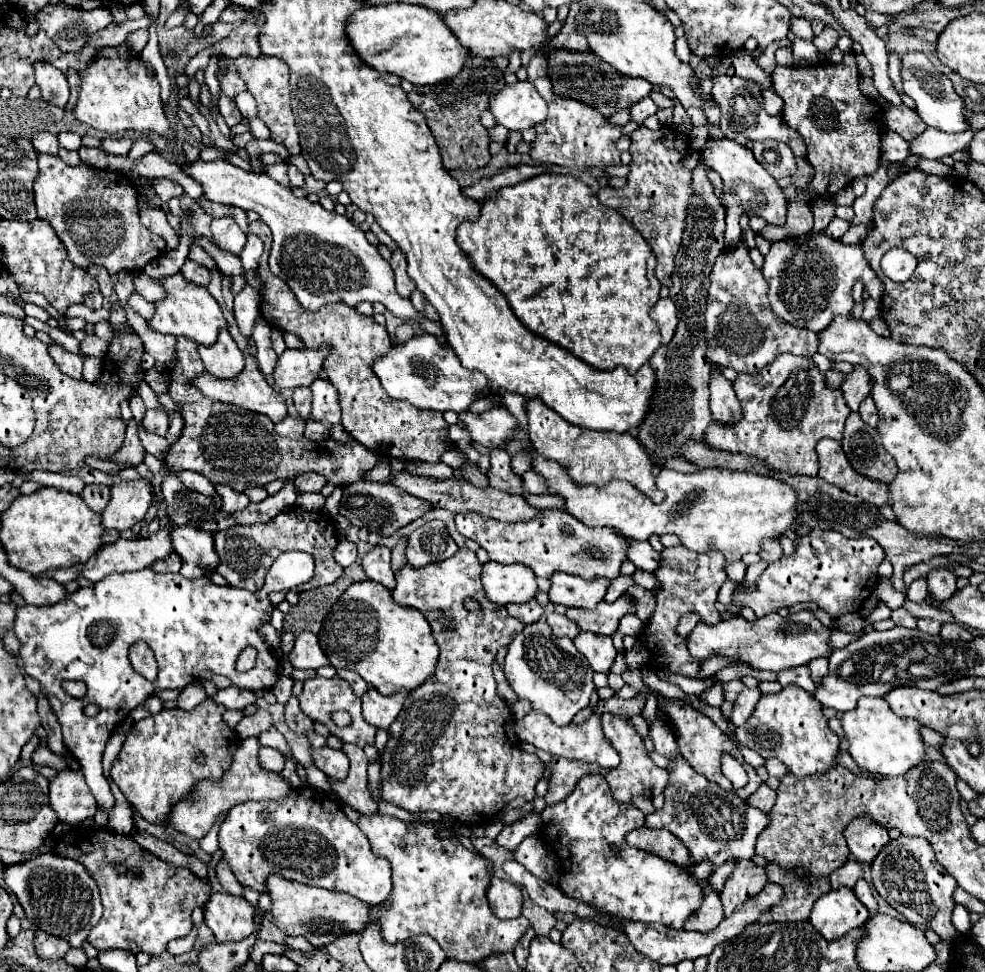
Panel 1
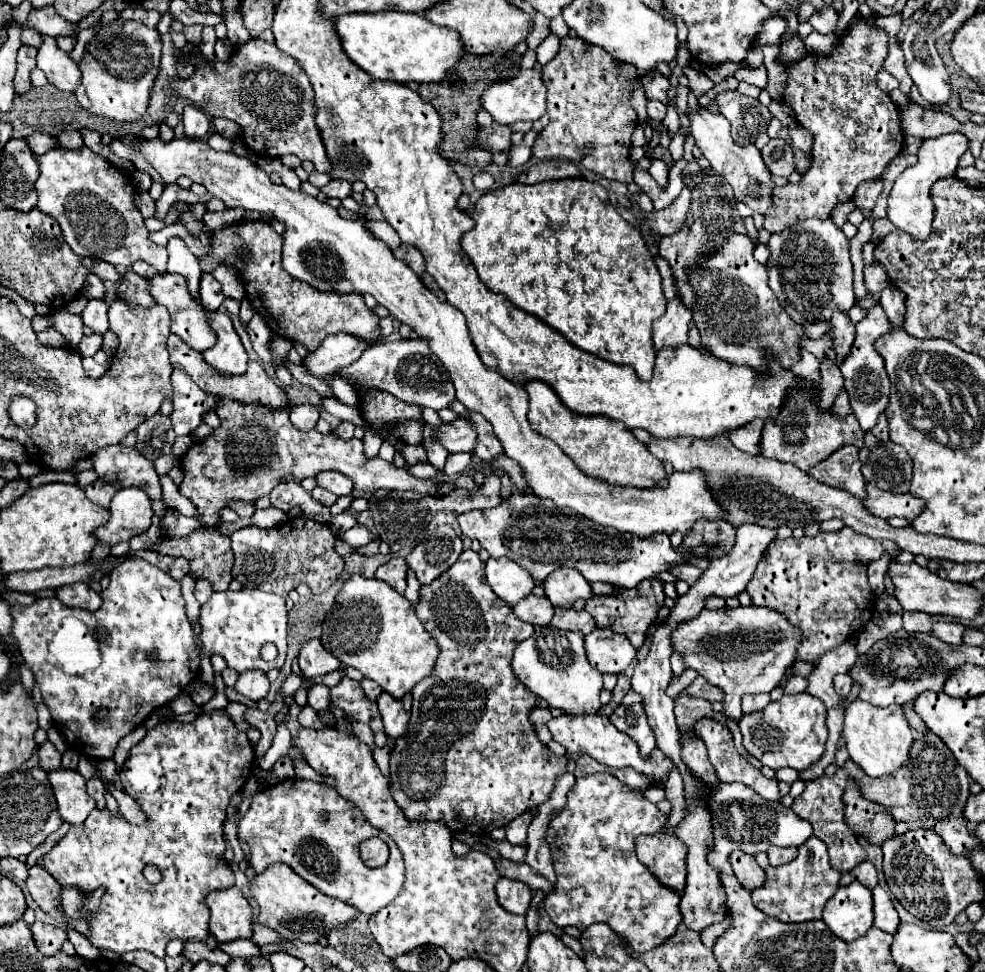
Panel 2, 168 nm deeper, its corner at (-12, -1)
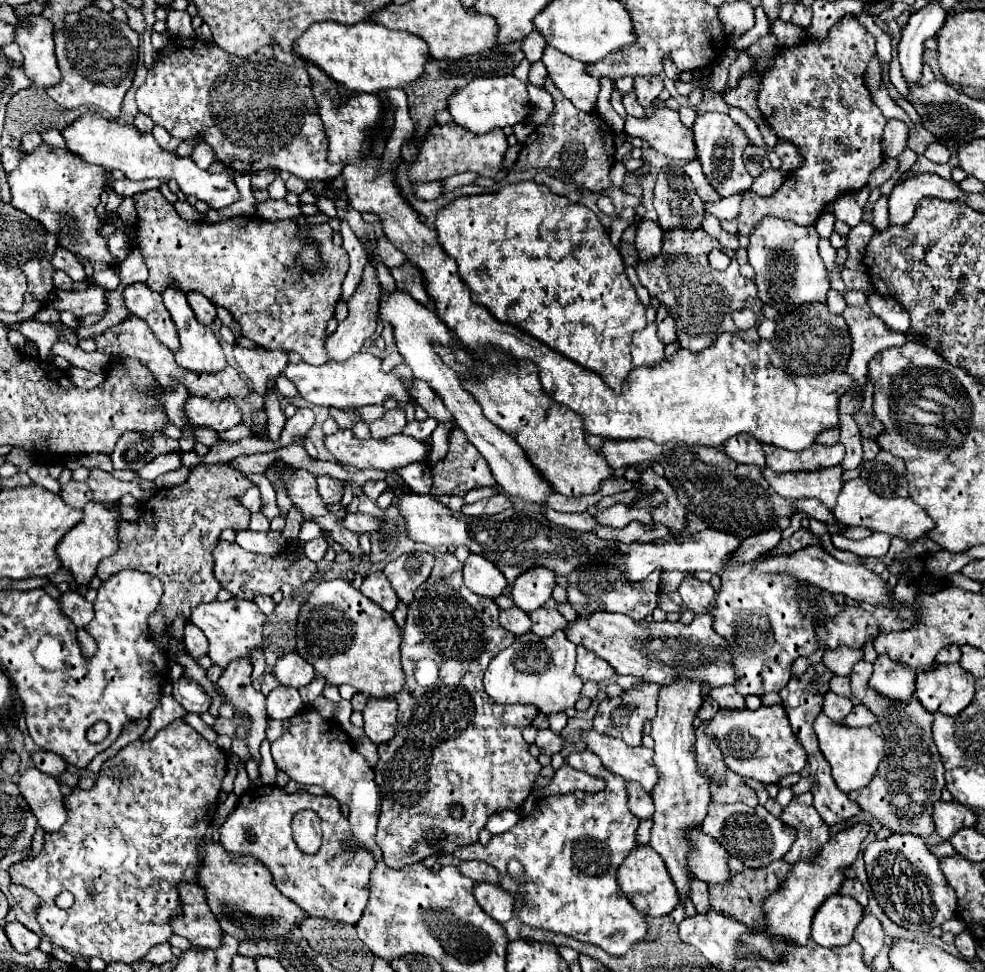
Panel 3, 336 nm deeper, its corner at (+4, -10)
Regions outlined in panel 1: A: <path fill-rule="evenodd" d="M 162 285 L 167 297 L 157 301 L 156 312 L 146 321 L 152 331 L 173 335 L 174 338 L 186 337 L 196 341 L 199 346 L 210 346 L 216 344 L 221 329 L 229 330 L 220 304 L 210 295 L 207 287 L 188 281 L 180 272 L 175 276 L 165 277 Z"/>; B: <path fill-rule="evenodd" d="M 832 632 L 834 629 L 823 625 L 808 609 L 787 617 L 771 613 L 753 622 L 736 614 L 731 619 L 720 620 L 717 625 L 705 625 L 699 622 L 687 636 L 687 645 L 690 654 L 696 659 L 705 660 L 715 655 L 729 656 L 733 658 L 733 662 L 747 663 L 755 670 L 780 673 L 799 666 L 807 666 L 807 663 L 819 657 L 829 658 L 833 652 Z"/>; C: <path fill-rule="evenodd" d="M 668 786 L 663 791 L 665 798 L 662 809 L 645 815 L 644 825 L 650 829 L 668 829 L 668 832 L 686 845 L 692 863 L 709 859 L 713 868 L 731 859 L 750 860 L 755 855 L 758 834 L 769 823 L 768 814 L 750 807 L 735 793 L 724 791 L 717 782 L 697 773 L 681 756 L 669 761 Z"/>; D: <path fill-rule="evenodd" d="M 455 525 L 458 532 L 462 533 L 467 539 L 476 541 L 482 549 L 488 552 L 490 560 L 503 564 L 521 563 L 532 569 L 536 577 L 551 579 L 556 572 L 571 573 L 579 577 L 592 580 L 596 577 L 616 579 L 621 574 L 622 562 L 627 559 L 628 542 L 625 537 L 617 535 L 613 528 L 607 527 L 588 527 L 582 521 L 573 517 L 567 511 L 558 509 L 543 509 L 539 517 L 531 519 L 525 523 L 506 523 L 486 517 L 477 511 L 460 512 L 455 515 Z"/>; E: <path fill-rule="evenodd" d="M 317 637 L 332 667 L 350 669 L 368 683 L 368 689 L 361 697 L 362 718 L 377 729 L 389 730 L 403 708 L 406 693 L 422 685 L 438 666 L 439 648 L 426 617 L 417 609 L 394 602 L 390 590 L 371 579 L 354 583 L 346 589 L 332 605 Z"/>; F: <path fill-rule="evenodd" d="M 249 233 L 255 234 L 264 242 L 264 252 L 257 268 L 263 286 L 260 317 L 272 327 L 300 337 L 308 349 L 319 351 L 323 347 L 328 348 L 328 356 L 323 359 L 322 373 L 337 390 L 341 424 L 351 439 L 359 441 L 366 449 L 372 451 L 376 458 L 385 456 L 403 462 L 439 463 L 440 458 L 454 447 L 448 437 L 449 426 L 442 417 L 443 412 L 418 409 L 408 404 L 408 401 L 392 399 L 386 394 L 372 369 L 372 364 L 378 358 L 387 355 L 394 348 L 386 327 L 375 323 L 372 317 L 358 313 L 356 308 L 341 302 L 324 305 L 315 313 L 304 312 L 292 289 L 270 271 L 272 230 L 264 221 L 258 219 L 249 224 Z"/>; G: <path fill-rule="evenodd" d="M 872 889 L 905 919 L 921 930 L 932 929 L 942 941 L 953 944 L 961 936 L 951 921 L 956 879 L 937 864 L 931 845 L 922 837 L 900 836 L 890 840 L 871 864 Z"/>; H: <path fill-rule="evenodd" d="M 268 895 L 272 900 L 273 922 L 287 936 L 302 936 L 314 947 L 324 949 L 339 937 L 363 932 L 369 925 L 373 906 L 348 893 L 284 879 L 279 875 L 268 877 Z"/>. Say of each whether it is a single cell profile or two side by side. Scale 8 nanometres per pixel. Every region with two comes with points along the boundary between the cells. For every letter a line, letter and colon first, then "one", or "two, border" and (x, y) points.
A: one
B: one
C: one
D: one
E: two, border (369, 686), (374, 686), (385, 695), (399, 691), (405, 693)
F: one
G: one
H: one

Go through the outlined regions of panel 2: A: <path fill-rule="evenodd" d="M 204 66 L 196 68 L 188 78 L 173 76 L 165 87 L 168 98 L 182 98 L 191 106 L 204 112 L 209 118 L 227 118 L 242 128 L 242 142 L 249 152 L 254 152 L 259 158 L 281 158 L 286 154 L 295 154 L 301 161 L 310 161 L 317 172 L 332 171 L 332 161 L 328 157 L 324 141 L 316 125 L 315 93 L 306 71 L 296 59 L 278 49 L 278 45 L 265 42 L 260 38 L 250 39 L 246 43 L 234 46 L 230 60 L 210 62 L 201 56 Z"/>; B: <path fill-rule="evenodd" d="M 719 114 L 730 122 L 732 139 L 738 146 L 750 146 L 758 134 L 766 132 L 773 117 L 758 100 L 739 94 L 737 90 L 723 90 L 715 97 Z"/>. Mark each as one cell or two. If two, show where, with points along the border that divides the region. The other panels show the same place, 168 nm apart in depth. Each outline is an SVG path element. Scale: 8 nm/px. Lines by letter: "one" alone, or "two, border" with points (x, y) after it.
A: one
B: one

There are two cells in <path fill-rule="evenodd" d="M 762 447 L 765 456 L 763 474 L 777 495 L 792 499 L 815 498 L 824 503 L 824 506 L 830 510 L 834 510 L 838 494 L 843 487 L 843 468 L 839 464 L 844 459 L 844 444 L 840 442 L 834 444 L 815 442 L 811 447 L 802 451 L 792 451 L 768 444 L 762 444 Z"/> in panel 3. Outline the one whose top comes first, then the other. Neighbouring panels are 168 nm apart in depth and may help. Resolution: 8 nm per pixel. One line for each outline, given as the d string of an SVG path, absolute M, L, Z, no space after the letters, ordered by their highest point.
M813 443L811 447L802 451L792 451L781 447L762 444L765 467L772 471L816 471L839 465L844 459L844 444Z
M840 465L816 471L782 473L763 468L765 479L777 495L792 499L815 498L830 510L834 510L843 487L842 473Z

